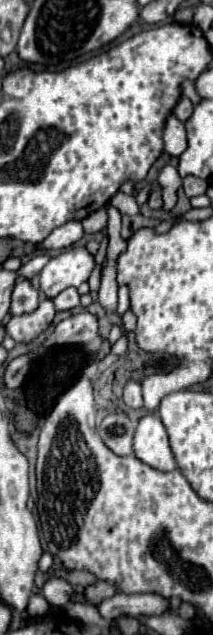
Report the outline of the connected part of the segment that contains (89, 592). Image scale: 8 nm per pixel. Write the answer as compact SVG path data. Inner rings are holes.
M98 580L98 582L94 582L92 586L86 588L86 600L92 602L92 604L100 604L104 598L114 596L116 592L118 592L118 590L116 590L114 584L110 584L110 582L106 582L106 580Z

